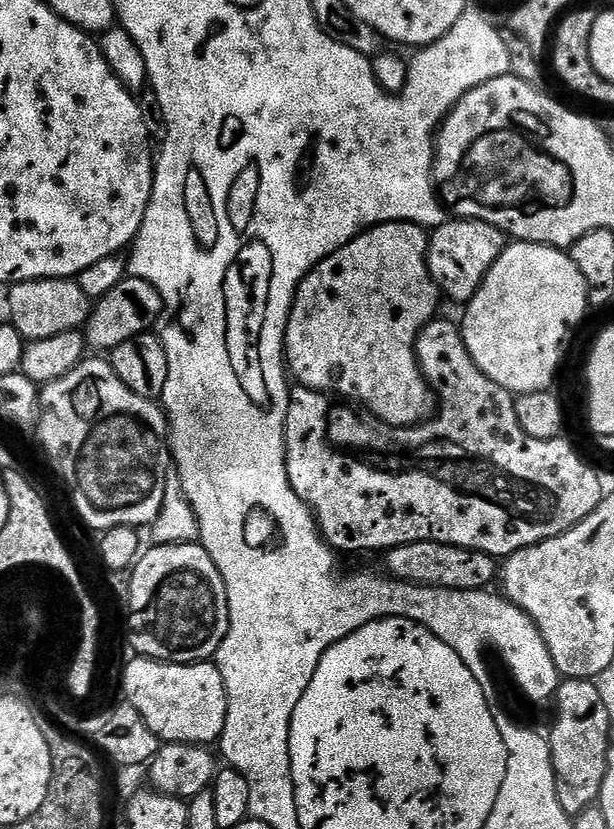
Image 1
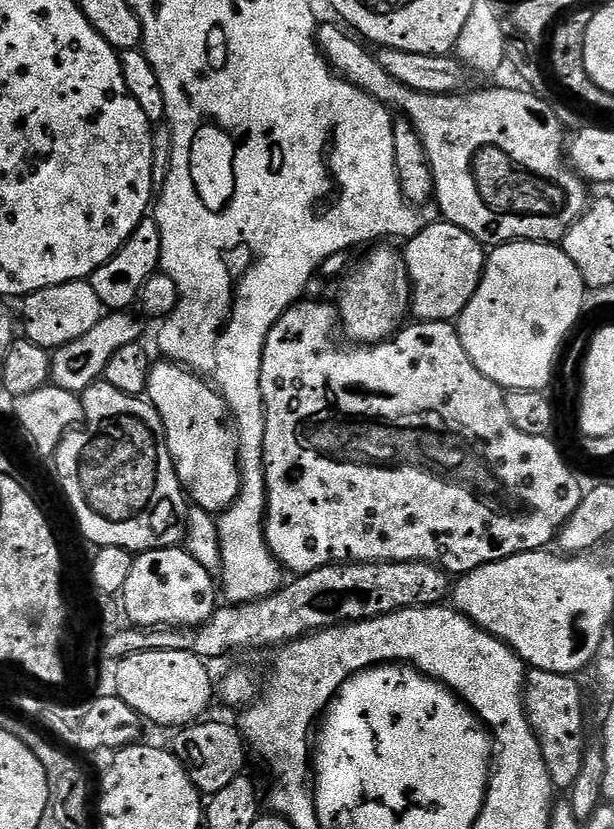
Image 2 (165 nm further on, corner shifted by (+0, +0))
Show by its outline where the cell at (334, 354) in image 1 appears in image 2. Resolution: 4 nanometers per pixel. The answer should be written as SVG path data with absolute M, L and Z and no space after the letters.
M384 246L373 247L373 252L339 281L340 293L334 299L343 335L345 332L360 346L389 339L405 323L404 315L407 317L410 312L410 285L403 255L397 249L395 252L392 248L380 247Z

